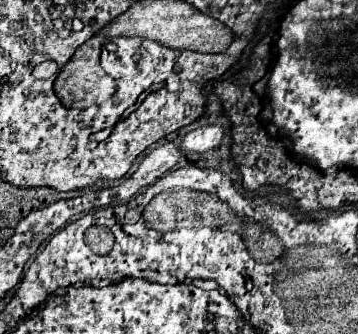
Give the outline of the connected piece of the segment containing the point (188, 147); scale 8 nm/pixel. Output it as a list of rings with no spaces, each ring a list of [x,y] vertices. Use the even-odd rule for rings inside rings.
[[[205,125],[199,129],[193,129],[185,135],[181,149],[183,151],[195,151],[195,153],[203,153],[209,149],[215,149],[221,139],[223,139],[223,127],[221,125]]]

